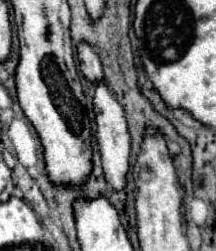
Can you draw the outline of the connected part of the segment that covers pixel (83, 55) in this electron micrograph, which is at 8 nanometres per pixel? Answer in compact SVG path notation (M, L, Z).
M78 41L76 55L78 55L78 63L80 63L80 69L86 75L86 79L92 83L100 81L102 79L102 65L100 65L98 51L92 45L88 45L86 41Z

